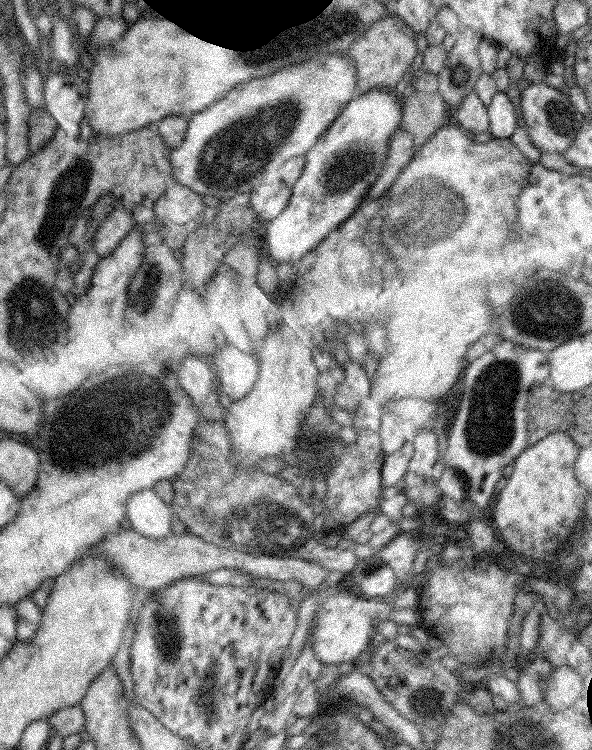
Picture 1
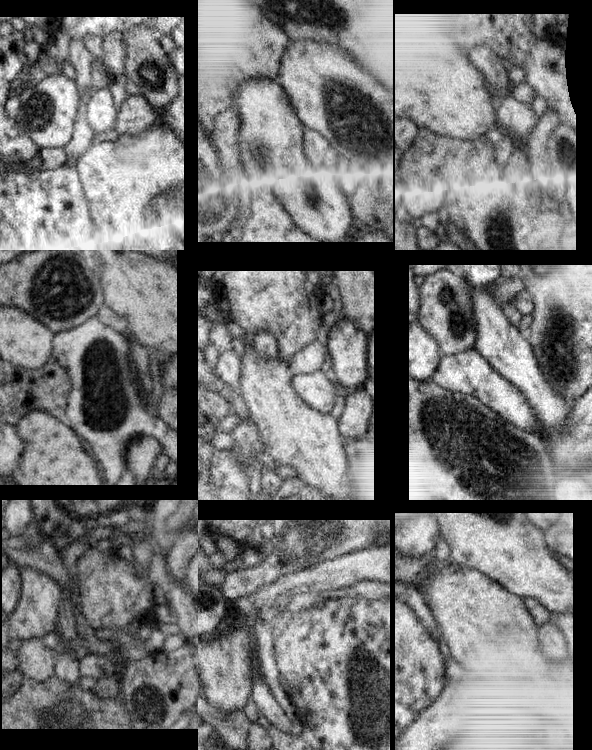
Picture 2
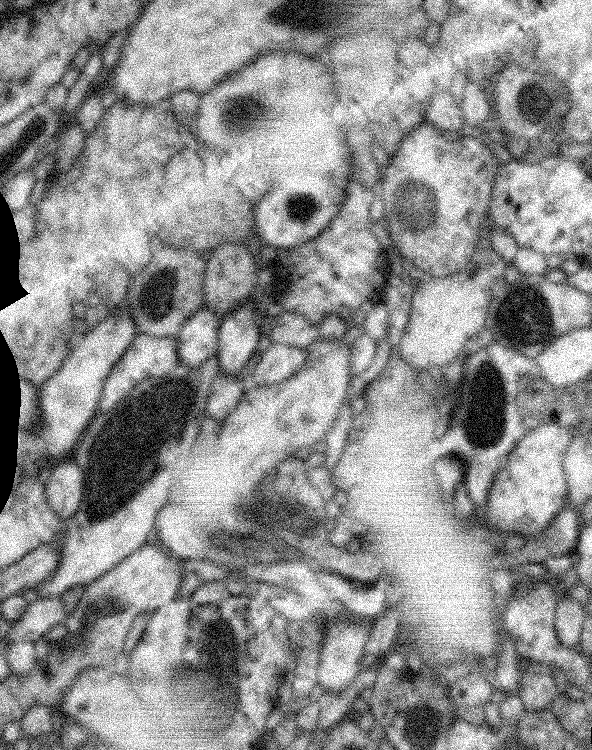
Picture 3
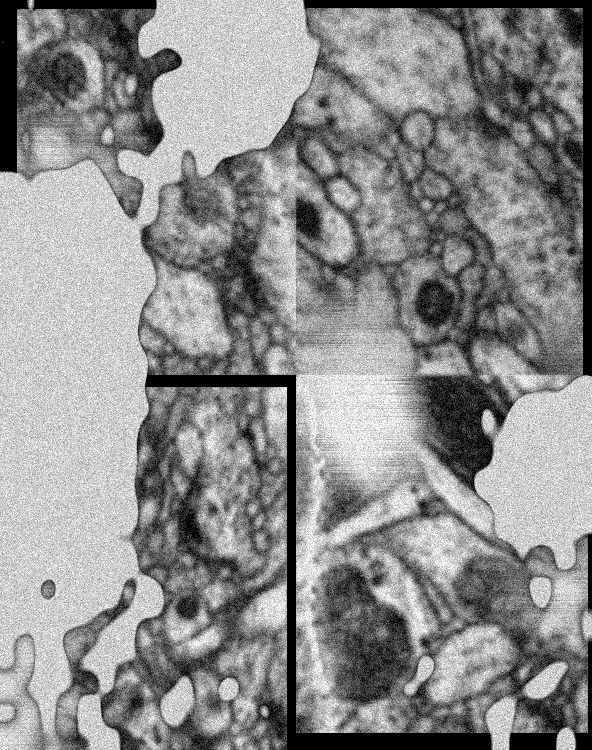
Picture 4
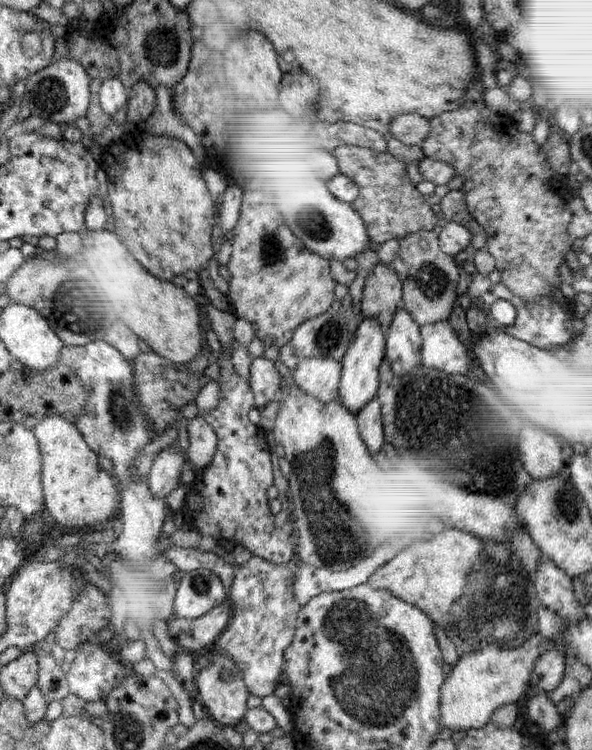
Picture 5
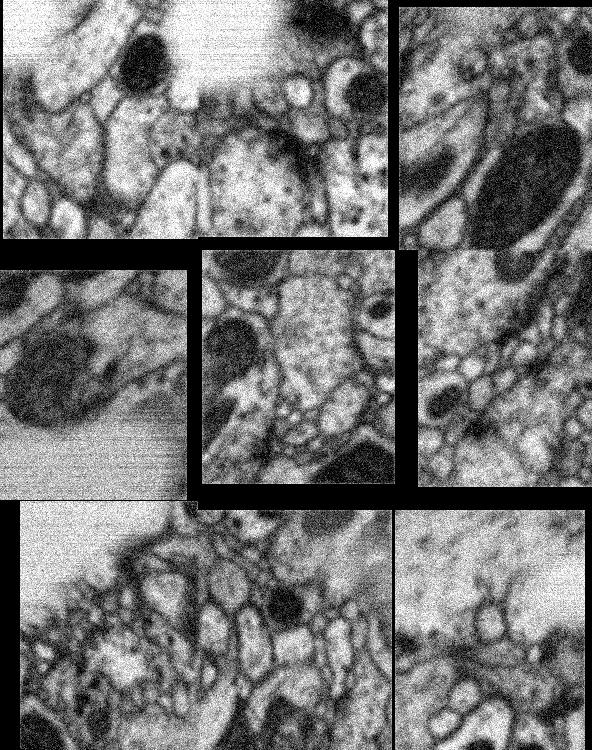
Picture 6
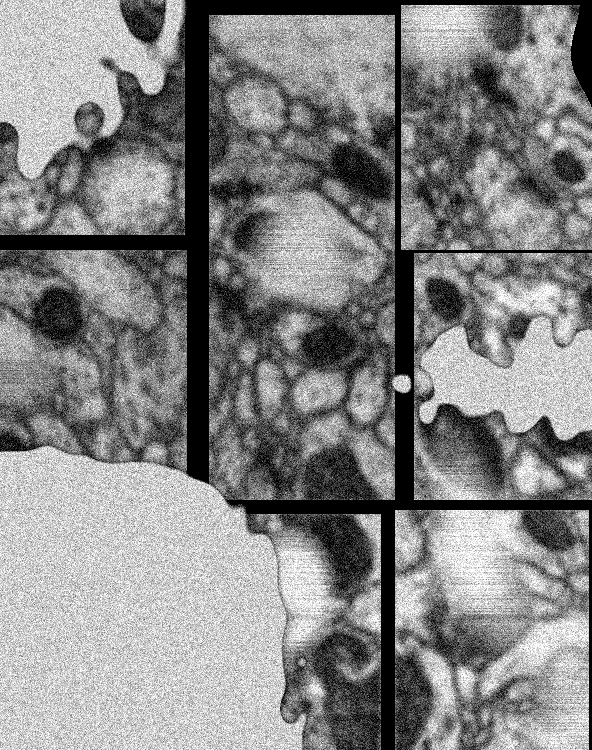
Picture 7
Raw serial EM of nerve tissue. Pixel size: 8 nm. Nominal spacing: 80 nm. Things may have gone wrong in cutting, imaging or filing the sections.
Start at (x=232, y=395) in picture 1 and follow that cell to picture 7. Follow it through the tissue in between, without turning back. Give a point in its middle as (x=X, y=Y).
(x=314, y=391)

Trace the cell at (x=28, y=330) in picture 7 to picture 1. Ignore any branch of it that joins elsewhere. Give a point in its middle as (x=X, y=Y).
(x=578, y=363)

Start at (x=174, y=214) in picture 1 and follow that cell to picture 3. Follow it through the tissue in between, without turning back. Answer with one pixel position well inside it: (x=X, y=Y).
(x=183, y=171)

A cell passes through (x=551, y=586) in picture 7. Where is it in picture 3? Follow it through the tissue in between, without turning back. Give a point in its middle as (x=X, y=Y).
(x=38, y=617)

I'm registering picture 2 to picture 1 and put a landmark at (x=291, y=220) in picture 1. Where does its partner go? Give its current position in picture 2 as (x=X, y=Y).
(x=324, y=192)

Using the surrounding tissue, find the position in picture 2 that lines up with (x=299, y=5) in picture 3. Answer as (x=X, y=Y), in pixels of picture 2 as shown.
(x=304, y=0)

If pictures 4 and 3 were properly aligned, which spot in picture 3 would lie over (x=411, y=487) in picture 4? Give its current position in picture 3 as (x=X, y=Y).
(x=177, y=520)

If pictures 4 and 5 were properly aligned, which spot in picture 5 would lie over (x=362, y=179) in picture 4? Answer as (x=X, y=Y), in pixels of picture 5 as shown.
(x=357, y=172)

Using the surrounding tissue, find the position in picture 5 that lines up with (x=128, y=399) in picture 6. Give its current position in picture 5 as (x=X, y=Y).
(x=409, y=624)

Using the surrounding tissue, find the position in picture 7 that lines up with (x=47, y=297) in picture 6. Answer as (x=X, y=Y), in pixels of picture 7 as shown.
(x=513, y=531)

